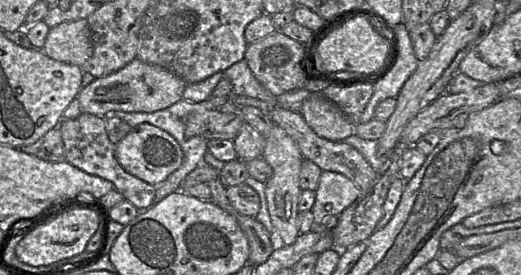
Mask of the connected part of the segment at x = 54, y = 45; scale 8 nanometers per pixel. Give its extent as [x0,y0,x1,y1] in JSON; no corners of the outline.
[42,18,93,67]

